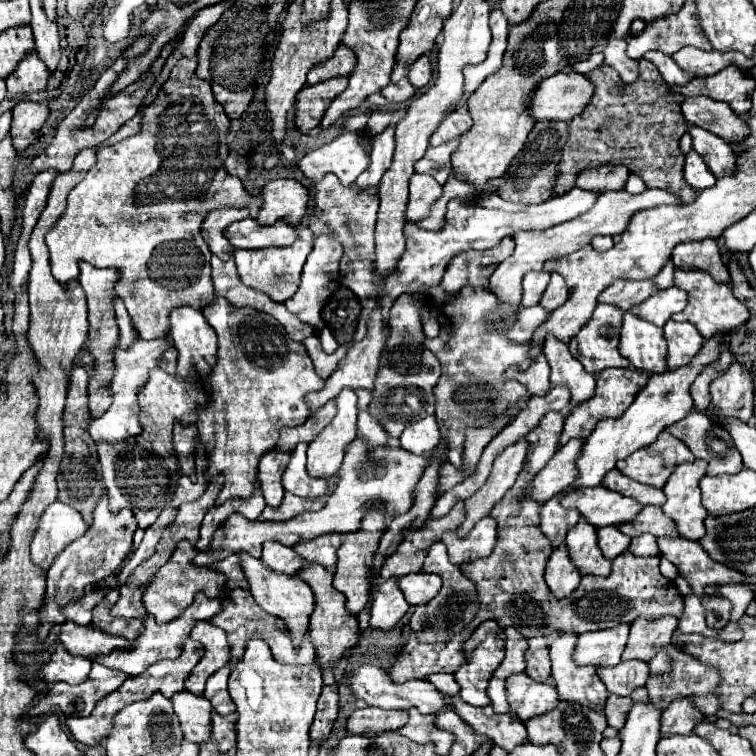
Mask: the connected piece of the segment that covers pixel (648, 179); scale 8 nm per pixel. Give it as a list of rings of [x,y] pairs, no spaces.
[[[640,60],[638,68],[638,80],[626,84],[626,90],[622,88],[618,72],[606,64],[586,74],[594,84],[594,94],[584,112],[568,122],[568,142],[562,150],[562,160],[552,186],[554,196],[572,190],[576,186],[576,176],[586,168],[624,164],[632,174],[640,176],[648,188],[662,188],[672,194],[680,194],[684,204],[696,198],[696,192],[688,182],[684,182],[684,156],[678,144],[686,132],[686,120],[680,112],[684,96],[672,92],[652,62]]]

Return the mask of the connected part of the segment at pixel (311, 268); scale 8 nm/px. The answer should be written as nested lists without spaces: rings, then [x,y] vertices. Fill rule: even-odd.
[[[332,234],[316,236],[314,248],[312,248],[312,252],[304,264],[304,270],[302,270],[300,288],[290,300],[284,302],[292,314],[296,314],[302,322],[310,324],[315,329],[322,329],[326,325],[322,320],[321,311],[332,293],[340,286],[338,264],[340,264],[342,254],[344,254],[344,248],[340,246],[340,242],[336,238],[332,238]]]

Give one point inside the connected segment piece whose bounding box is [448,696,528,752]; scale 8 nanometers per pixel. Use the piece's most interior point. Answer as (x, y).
(505, 731)

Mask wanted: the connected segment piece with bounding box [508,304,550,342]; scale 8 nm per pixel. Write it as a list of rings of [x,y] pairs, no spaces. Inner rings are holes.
[[[540,304],[530,306],[530,308],[520,308],[520,318],[516,326],[512,328],[512,334],[508,334],[508,338],[512,338],[514,342],[528,342],[532,334],[536,332],[536,328],[546,322],[548,314],[550,312],[544,310]]]

